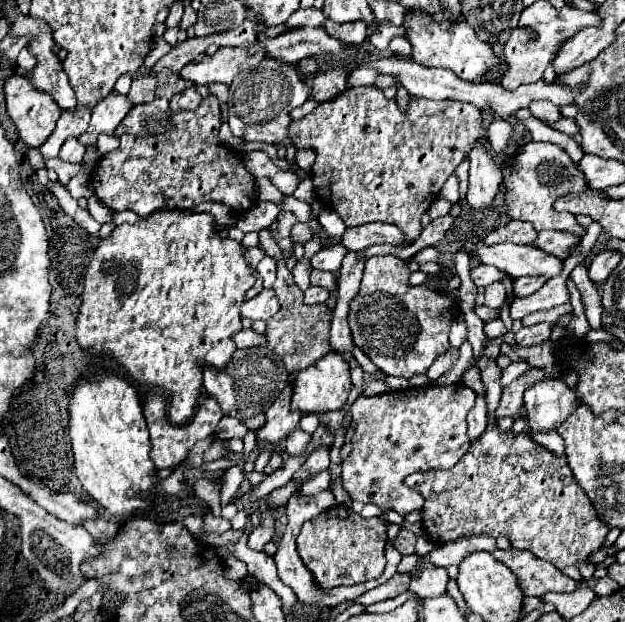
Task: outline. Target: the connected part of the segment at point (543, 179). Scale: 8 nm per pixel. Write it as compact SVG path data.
M527 142L517 150L515 162L503 162L503 180L505 180L505 208L507 216L511 220L527 220L535 226L537 232L541 230L559 230L559 232L569 232L577 234L579 238L585 236L585 228L577 224L575 216L569 212L557 212L553 210L553 202L561 196L555 192L581 192L587 184L587 178L583 170L571 158L567 156L565 150L561 150L555 144L549 142Z

